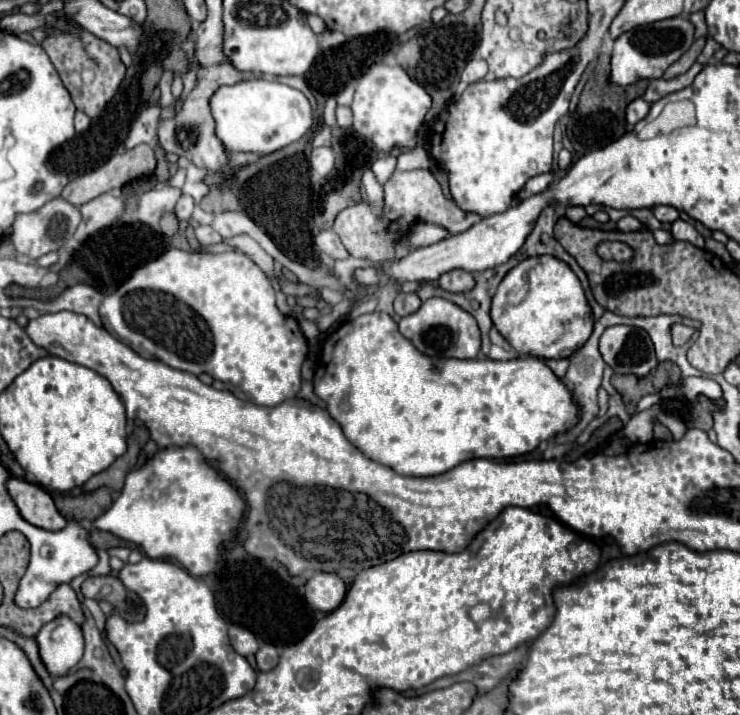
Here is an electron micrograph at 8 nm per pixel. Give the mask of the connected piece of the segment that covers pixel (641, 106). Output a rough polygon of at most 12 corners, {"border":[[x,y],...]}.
{"border":[[643,99],[631,101],[627,107],[627,123],[639,123],[649,113]]}

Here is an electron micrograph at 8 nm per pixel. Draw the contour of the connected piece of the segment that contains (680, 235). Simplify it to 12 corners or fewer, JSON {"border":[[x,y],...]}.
{"border":[[677,219],[671,227],[675,241],[689,241],[695,247],[705,247],[699,231]]}

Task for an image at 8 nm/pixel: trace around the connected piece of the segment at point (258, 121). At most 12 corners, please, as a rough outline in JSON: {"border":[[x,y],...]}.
{"border":[[247,79],[211,97],[229,153],[273,153],[313,125],[307,97]]}

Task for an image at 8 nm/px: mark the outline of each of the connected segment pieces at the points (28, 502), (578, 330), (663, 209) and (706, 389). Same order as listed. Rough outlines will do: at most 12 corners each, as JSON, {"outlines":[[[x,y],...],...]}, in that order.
{"outlines":[[[9,477],[7,491],[27,523],[59,531],[59,515],[43,487]],[[557,257],[515,265],[491,319],[519,355],[585,345],[591,309]],[[669,205],[653,207],[653,215],[661,223],[673,223],[679,211]],[[707,377],[683,379],[681,397],[721,399],[719,383]]]}

